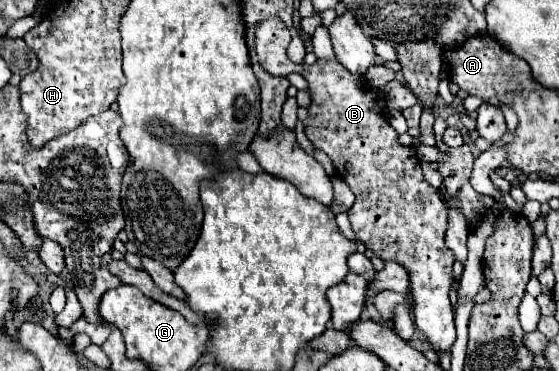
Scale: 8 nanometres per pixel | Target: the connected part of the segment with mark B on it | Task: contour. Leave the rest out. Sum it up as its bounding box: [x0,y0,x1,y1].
[256,19,456,351]

